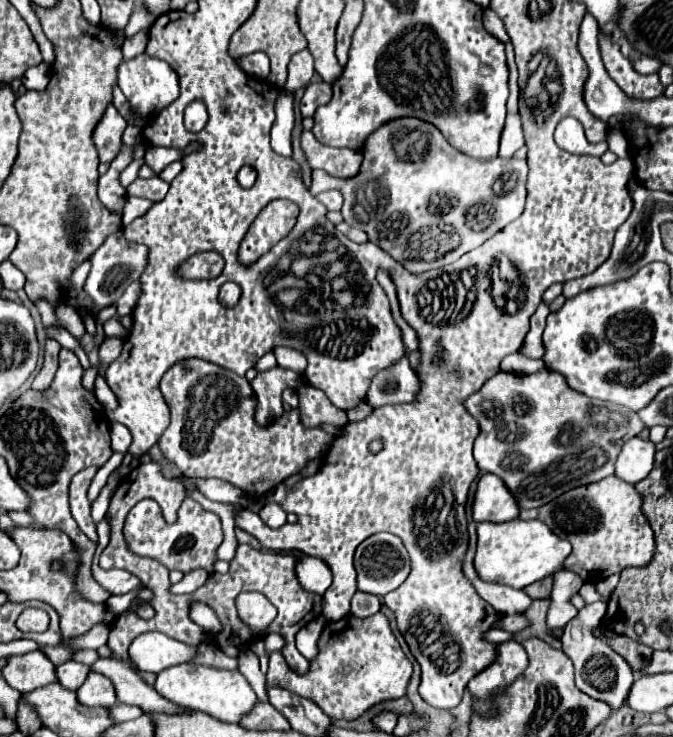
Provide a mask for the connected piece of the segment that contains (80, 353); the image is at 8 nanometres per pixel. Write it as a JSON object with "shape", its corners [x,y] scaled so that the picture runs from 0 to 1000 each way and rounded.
{"shape":[[[76,442],[67,444],[67,449],[73,459],[86,463],[92,471],[107,475],[114,482],[125,501],[135,497],[131,484],[117,464],[98,446]]]}

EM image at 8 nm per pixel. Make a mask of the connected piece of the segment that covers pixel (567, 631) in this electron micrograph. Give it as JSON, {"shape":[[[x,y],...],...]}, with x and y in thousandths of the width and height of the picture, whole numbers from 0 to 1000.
{"shape":[[[877,818],[868,826],[862,826],[859,834],[838,851],[832,872],[835,872],[835,883],[853,900],[853,924],[859,935],[889,951],[903,954],[909,962],[921,962],[930,954],[930,943],[936,940],[942,916],[936,902],[918,886],[912,886],[900,872],[889,870],[880,862],[880,851],[892,848],[897,829],[900,829],[900,818]]]}

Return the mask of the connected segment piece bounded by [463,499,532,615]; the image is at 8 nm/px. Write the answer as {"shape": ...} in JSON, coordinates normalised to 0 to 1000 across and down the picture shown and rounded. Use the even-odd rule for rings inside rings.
{"shape":[[[697,677],[692,682],[692,697],[695,701],[695,726],[697,726],[697,742],[692,748],[688,764],[688,776],[695,788],[704,794],[707,805],[725,818],[731,821],[740,832],[746,834],[767,834],[767,832],[776,832],[779,826],[785,826],[785,821],[790,818],[790,813],[779,805],[779,802],[770,802],[770,799],[761,799],[761,796],[752,796],[752,794],[740,794],[740,791],[725,791],[725,788],[716,788],[704,772],[704,756],[707,750],[709,725],[707,725],[707,708],[700,706],[697,710]]]}

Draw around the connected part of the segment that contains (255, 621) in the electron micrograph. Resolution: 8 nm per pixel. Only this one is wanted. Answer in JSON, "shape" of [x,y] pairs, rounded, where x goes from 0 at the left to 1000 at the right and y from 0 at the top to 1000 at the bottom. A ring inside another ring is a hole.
{"shape":[[[368,802],[351,810],[351,826],[357,840],[377,856],[395,853],[407,843],[407,821],[395,813],[395,807]]]}

